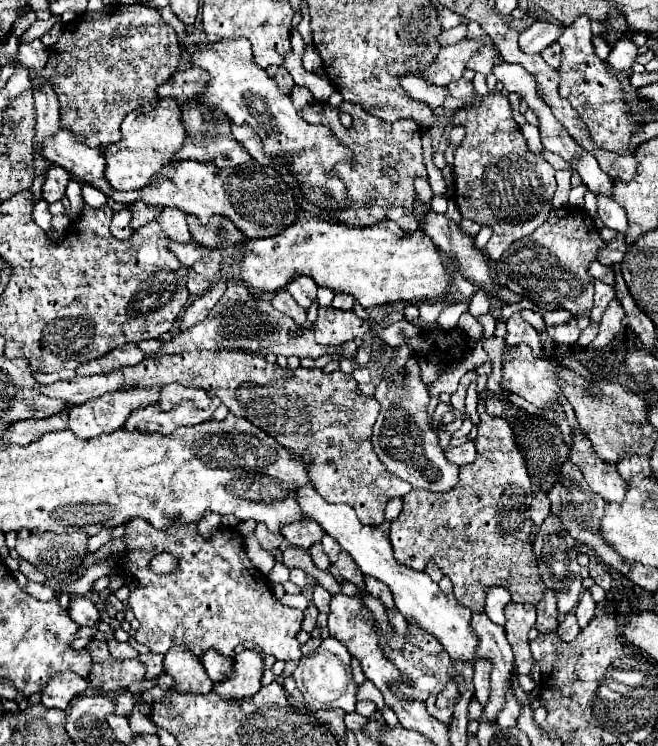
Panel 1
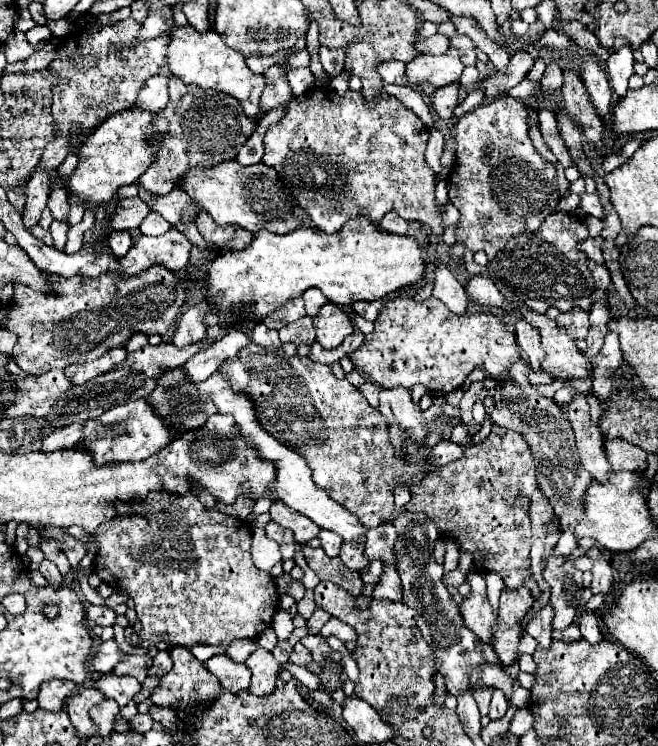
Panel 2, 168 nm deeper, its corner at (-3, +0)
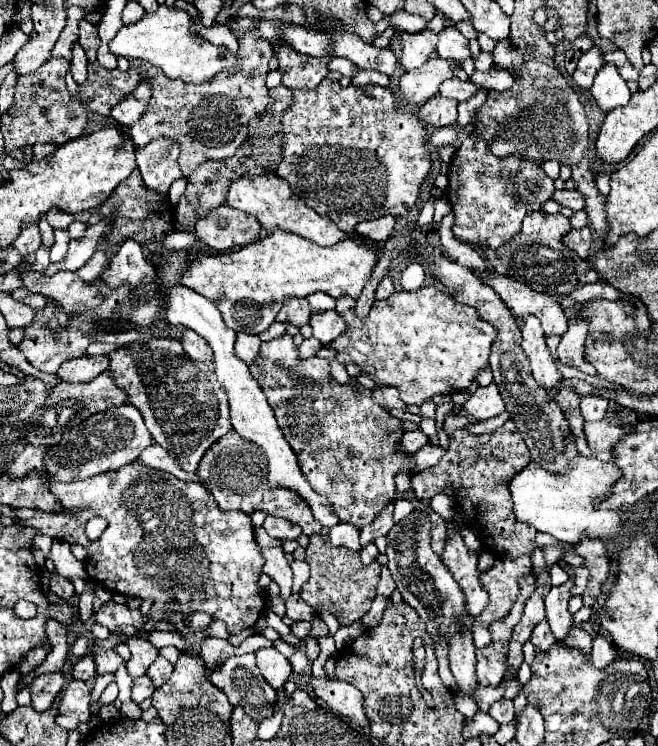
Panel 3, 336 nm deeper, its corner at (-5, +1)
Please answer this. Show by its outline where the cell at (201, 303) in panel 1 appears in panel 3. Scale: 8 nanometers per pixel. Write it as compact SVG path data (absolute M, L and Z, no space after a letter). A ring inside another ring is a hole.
M185 329L183 331L183 347L187 351L187 355L195 361L203 361L203 363L211 363L213 361L213 351L211 345L207 345L207 341L203 341L203 337L199 337L195 331Z

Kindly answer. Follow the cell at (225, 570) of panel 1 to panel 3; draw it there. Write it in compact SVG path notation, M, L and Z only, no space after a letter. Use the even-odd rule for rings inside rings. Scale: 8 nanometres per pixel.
M133 461L131 465L123 465L123 469L99 473L85 481L73 481L67 485L51 481L49 489L61 503L61 511L35 511L35 515L29 521L19 523L19 527L35 527L51 539L83 545L89 553L85 559L89 579L111 593L115 591L127 597L151 597L151 617L155 621L173 611L205 611L211 613L213 619L225 621L229 633L239 635L247 627L253 627L259 615L267 609L265 589L257 585L265 559L261 555L261 547L255 541L251 517L243 511L221 511L211 493L207 493L207 489L203 489L199 483L181 481L167 471L159 471L143 465L141 461ZM97 515L105 517L109 527L97 541L89 541L85 539L85 523Z

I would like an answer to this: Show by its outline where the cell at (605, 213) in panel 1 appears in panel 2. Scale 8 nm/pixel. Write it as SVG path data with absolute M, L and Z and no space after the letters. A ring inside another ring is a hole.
M581 194L581 210L589 216L595 216L595 218L605 218L605 210L603 210L603 204L601 204L601 196L597 194Z

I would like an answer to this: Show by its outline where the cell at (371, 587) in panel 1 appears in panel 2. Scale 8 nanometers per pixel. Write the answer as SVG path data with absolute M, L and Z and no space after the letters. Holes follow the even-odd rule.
M369 562L369 566L361 572L361 580L365 584L377 584L383 576L383 564L381 562Z

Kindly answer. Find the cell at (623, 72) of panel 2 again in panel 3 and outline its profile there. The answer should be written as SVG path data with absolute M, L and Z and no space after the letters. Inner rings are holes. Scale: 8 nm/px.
M603 65L597 71L595 81L589 91L603 113L609 113L615 107L627 105L629 97L631 97L631 91L629 91L627 83L623 81L623 77L619 75L615 65Z

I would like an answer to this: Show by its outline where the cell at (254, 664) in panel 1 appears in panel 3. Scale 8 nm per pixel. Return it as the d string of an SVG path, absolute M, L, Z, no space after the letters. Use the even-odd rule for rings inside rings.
M259 649L257 653L257 667L261 669L263 677L273 689L281 689L285 681L293 675L293 667L287 657L283 657L277 649Z

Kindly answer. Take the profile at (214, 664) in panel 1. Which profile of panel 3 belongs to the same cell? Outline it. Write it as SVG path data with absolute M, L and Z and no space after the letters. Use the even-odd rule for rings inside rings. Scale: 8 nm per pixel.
M247 653L247 655L241 655L241 657L229 657L221 665L219 673L213 673L209 677L209 681L227 695L227 699L229 699L229 703L233 707L243 707L249 715L253 715L251 719L255 719L257 723L271 717L275 713L275 709L277 709L277 691L265 681L261 671L257 669L253 653Z

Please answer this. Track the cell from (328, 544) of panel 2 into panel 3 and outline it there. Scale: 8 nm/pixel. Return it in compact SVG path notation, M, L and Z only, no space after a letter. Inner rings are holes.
M337 523L335 527L331 527L329 537L333 545L341 545L341 547L349 547L351 551L359 551L361 543L359 543L359 527L349 525L349 523Z

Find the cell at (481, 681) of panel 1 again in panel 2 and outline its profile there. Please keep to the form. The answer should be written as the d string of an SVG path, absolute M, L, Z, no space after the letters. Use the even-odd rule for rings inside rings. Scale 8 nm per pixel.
M493 688L493 698L491 698L491 706L489 706L489 718L491 720L501 718L507 712L507 708L509 708L509 702L503 696L503 692L499 688Z

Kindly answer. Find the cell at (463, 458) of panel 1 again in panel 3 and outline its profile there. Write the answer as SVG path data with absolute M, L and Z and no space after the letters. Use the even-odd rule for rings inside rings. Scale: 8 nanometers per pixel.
M429 443L429 445L421 447L417 453L411 455L409 469L411 469L411 473L419 473L419 471L423 471L427 467L433 467L443 455L445 455L443 447L435 447L435 445Z

